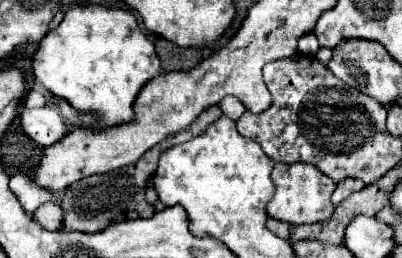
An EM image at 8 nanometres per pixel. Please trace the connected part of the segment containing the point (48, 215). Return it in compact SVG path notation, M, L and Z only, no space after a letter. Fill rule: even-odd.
M44 203L42 207L38 207L38 211L32 213L32 219L48 231L56 231L62 225L62 209L56 203Z

